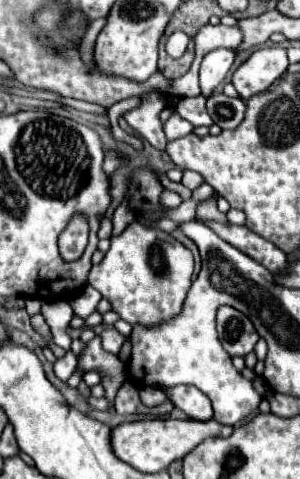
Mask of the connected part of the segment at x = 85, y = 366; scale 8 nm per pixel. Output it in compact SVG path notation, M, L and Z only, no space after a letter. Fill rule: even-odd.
M96 336L92 342L86 344L86 348L80 352L80 358L78 358L78 369L82 371L96 370L102 378L102 386L106 390L104 398L110 402L110 408L108 412L114 412L112 408L112 402L116 398L116 392L120 388L120 382L126 380L126 368L124 368L124 362L102 350L101 338Z

